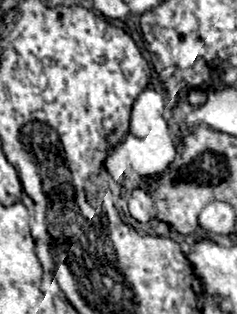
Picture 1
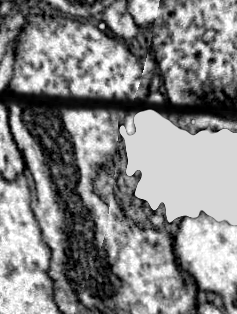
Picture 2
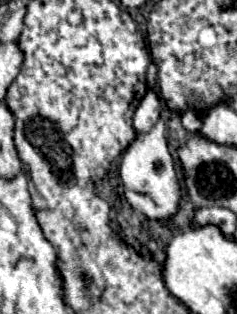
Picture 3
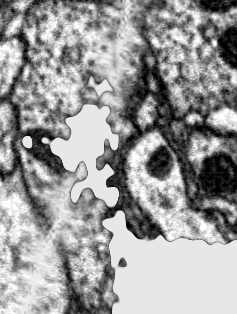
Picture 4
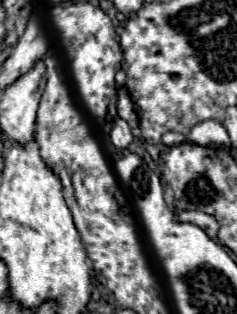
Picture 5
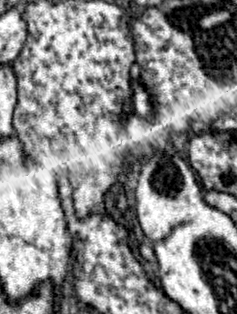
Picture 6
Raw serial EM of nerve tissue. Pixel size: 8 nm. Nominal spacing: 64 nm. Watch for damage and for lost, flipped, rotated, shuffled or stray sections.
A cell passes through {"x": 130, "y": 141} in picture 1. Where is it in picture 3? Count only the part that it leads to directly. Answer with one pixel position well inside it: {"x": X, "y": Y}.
{"x": 151, "y": 186}

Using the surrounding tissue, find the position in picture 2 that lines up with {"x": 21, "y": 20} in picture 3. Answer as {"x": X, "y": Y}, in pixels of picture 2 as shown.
{"x": 19, "y": 45}

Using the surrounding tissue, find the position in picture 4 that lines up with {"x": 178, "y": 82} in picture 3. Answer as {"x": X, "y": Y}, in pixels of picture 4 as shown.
{"x": 180, "y": 75}

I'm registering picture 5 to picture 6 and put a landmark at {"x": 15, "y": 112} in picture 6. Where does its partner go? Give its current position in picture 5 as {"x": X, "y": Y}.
{"x": 39, "y": 100}

